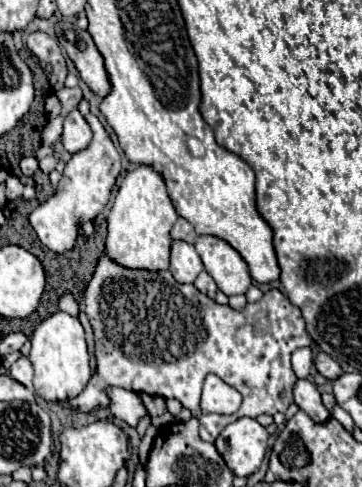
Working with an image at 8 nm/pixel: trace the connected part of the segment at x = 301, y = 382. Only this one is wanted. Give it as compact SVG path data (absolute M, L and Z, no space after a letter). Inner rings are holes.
M298 379L294 385L294 403L306 411L316 423L324 423L330 417L330 411L322 405L320 391L308 379Z

